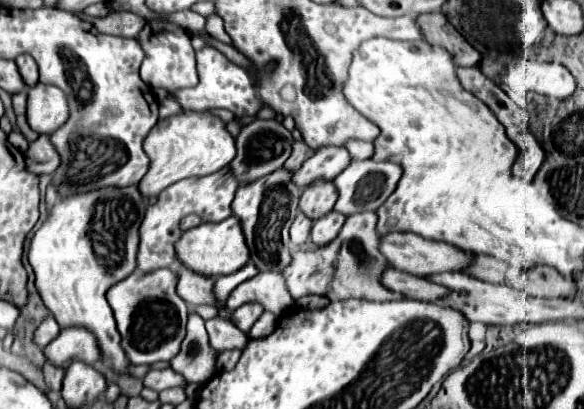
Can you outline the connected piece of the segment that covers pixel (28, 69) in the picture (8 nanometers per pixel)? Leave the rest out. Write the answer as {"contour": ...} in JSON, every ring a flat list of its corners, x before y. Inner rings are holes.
{"contour":[[19,55,17,57,17,67,19,67,19,75,21,75,21,79,25,81,27,87,33,87,39,81,37,63,29,55]]}

